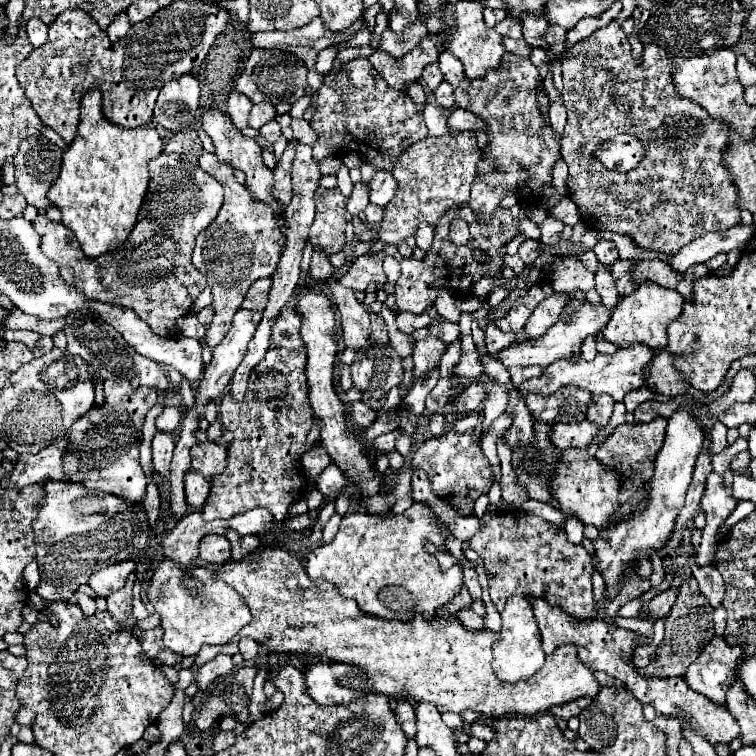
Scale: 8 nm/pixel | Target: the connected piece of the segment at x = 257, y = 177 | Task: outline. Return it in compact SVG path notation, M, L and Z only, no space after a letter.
M204 108L204 112L202 112L202 130L212 138L212 144L214 144L214 148L216 148L218 158L220 158L222 162L230 162L232 168L242 170L242 172L246 174L246 186L252 190L254 198L266 202L276 214L282 214L282 212L284 212L284 206L278 204L278 202L272 198L272 194L270 194L270 188L272 188L272 184L274 184L274 180L272 180L272 170L264 166L264 162L262 162L262 148L258 146L258 142L256 142L254 138L244 136L244 134L232 124L232 120L230 120L222 110L218 110L218 108Z

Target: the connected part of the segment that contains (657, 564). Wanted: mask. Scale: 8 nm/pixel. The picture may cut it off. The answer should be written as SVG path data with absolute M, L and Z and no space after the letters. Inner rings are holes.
M652 552L652 576L650 576L650 582L652 586L658 586L664 578L664 566L662 566L662 558L658 552Z

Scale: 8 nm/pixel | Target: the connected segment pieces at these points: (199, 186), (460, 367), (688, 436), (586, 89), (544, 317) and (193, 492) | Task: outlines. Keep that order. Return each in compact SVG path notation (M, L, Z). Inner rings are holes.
M162 152L158 158L148 162L148 168L150 168L150 184L144 196L144 204L140 208L138 222L130 232L130 236L126 238L126 242L116 250L106 252L104 256L98 258L88 258L84 256L74 232L68 230L64 224L54 224L46 216L38 214L32 226L40 236L40 250L44 252L44 256L48 256L58 264L60 274L68 284L72 284L78 292L84 292L84 296L90 300L108 302L108 304L134 310L138 318L152 328L154 334L164 338L164 336L178 336L176 320L190 314L192 302L200 296L202 288L206 286L204 276L200 276L200 270L194 268L190 258L192 258L196 236L204 232L208 224L218 216L223 203L224 190L221 184L212 176L208 176L200 166L194 166L180 154Z
M466 334L462 338L462 358L456 364L454 374L464 376L464 378L478 378L482 374L482 366L480 366L480 360L478 360L478 352L474 348L474 342L472 342L472 336L470 334Z
M678 408L670 418L668 418L668 428L666 428L666 440L664 446L660 448L656 456L656 468L654 476L650 478L648 484L648 500L646 500L646 510L640 516L632 516L628 520L618 522L614 528L600 530L600 536L594 540L596 556L600 560L598 572L606 580L606 594L610 598L616 596L618 580L624 572L624 566L636 560L636 552L648 552L648 550L660 550L666 540L670 538L670 532L674 528L674 518L678 516L682 504L684 504L684 494L688 490L688 484L692 480L694 464L704 448L706 432L700 424L700 420L688 410L688 408Z
M616 18L606 28L594 32L590 38L578 42L562 60L562 98L568 110L568 122L562 136L562 160L568 164L568 196L580 208L580 218L588 228L604 228L616 234L628 234L638 248L656 252L680 252L682 246L706 232L726 230L740 222L740 208L736 208L736 184L724 168L724 150L728 150L728 124L712 120L700 104L680 96L672 84L676 64L668 58L664 48L652 48L652 56L636 62L630 42L620 30ZM618 134L632 134L644 144L644 168L618 174L620 178L602 178L602 168L594 158L594 150L602 140Z
M554 294L550 298L542 300L536 306L536 310L532 312L532 316L528 318L528 324L522 330L524 340L536 340L536 338L540 338L558 320L558 314L562 312L562 308L566 306L568 300L570 300L568 294Z
M188 472L184 484L186 484L186 502L196 510L202 508L204 500L208 500L210 482L204 476L200 476L200 472Z

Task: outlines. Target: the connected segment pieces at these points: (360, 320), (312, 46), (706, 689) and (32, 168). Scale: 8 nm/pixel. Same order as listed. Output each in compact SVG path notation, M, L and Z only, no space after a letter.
M332 274L328 282L332 284L330 290L334 298L334 305L341 315L342 332L346 348L354 348L358 354L366 356L368 352L368 338L370 336L370 315L364 303L358 302L353 290L342 288L336 283L336 275Z
M316 18L304 28L296 28L292 32L258 32L252 36L252 46L254 48L278 48L278 50L290 52L298 56L300 60L304 60L304 64L310 70L314 70L314 60L322 48L346 42L354 38L356 32L362 28L368 28L366 18L356 20L344 32L328 32L328 28L324 28L324 22Z
M714 636L704 652L686 668L686 684L710 698L716 704L726 704L726 690L736 678L736 664L742 658L742 648L732 648L724 638Z
M30 138L20 144L13 163L20 194L28 204L46 210L52 202L46 198L50 186L56 182L62 162L62 150L44 138Z

